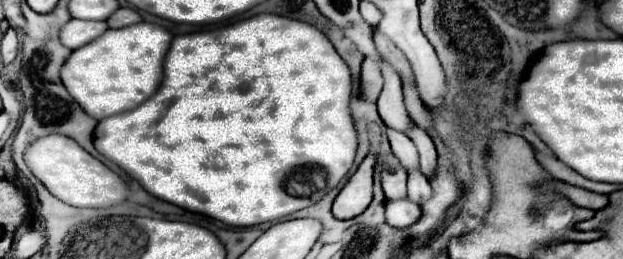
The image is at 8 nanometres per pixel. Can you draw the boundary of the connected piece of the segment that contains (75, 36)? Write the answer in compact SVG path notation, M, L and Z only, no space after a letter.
M69 20L69 24L65 24L65 26L61 28L61 42L63 42L67 48L77 50L77 48L93 42L95 38L99 38L105 30L107 30L107 22Z

